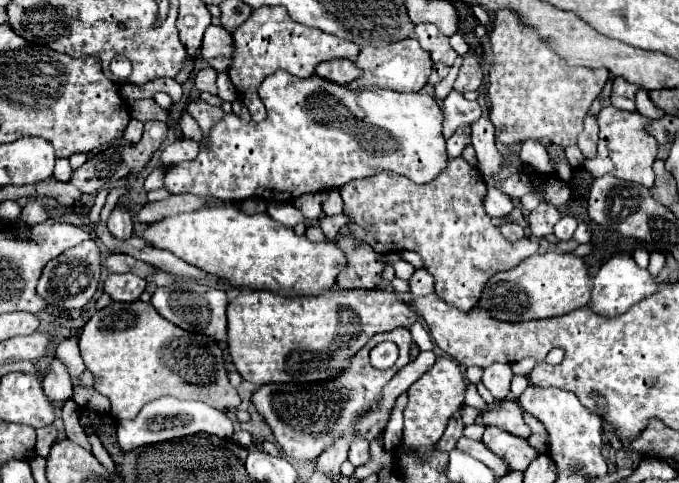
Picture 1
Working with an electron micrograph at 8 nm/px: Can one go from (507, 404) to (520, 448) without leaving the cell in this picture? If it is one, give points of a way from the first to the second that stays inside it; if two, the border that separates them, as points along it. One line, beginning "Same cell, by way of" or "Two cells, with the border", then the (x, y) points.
Two cells, with the border (485, 426), (500, 427), (500, 429), (505, 429), (508, 433), (512, 433), (512, 435), (517, 435), (518, 437), (523, 437), (524, 439), (528, 440)

